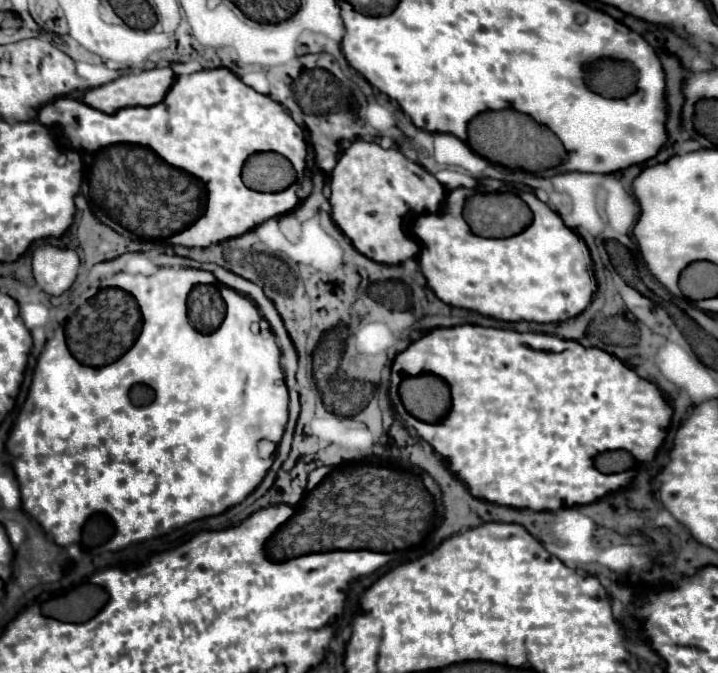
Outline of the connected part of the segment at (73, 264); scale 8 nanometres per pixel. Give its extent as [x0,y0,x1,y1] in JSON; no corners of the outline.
[32,246,80,296]

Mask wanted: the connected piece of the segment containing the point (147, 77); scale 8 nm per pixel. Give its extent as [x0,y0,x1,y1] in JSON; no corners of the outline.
[84,66,176,114]

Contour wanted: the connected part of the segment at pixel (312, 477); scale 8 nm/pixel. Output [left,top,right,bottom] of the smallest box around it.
[306,466,331,492]

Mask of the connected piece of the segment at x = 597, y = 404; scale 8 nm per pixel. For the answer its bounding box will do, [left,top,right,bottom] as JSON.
[392,326,672,512]

